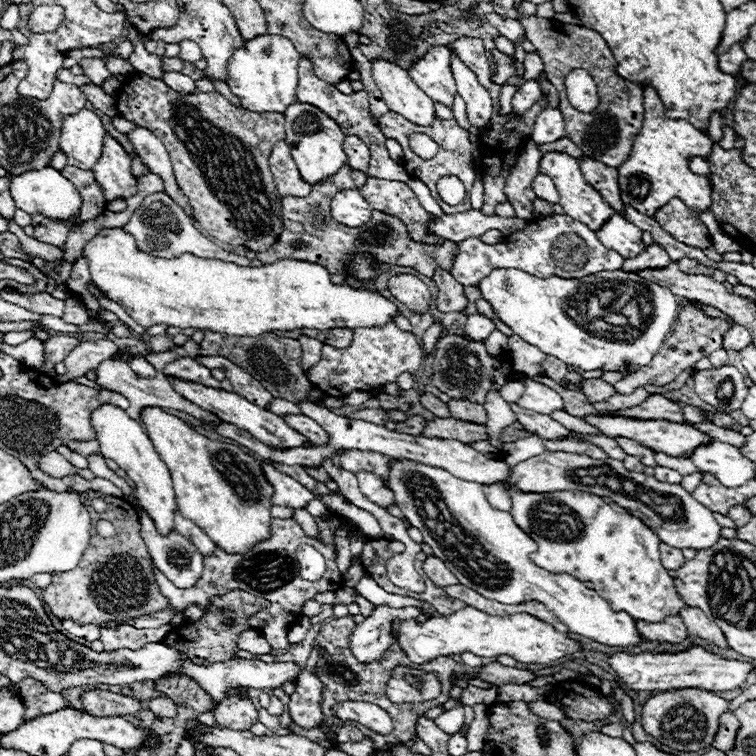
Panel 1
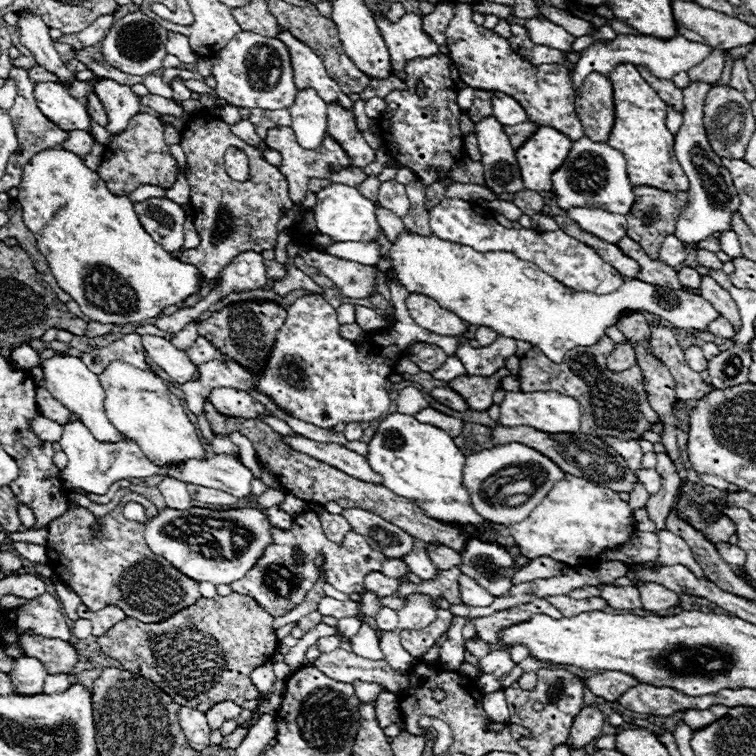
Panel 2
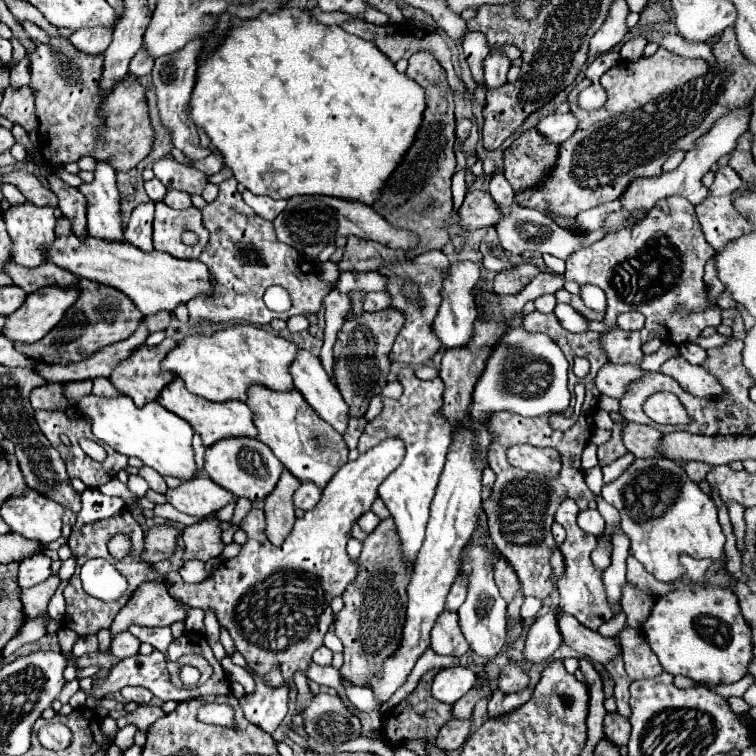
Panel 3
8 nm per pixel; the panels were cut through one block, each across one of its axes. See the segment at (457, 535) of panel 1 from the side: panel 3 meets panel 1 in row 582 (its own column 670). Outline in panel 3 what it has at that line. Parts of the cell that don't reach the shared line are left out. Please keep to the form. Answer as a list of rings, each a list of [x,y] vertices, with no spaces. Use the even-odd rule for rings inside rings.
[[[636,460],[618,480],[602,488],[602,498],[612,504],[622,518],[622,530],[630,538],[630,554],[660,582],[670,584],[684,576],[680,556],[710,558],[714,572],[722,564],[724,534],[718,524],[716,504],[694,484],[684,468],[674,460]]]

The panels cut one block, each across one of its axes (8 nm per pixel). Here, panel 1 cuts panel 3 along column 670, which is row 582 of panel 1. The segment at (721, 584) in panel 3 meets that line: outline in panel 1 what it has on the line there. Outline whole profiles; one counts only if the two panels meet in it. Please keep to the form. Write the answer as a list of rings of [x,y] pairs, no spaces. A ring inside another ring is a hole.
[[[512,486],[510,496],[512,496],[510,514],[514,522],[520,528],[524,528],[524,532],[528,532],[528,536],[532,536],[532,540],[538,544],[538,550],[530,556],[530,560],[536,566],[552,574],[566,572],[582,582],[592,582],[616,612],[624,610],[636,620],[664,622],[666,616],[676,616],[682,608],[686,608],[684,600],[680,598],[674,586],[674,580],[670,578],[670,574],[664,570],[660,562],[660,552],[658,552],[660,538],[628,510],[620,508],[614,502],[606,504],[600,496],[580,492],[580,490],[536,494],[536,492],[522,492],[520,488]]]

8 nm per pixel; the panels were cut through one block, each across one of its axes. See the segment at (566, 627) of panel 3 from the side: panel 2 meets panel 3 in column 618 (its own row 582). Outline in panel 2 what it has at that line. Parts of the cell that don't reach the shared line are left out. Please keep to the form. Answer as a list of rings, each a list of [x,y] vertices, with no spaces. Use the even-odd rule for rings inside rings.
[[[646,582],[646,584],[638,586],[638,590],[640,590],[640,600],[642,600],[644,610],[650,610],[650,612],[668,610],[668,608],[674,608],[680,604],[678,594],[674,594],[672,590],[664,588],[660,584]]]

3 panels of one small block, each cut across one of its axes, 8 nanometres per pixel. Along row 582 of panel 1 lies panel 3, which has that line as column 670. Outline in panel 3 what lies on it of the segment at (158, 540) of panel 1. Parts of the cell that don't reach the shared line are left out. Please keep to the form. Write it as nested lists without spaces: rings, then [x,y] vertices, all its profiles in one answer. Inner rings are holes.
[[[750,104],[746,108],[738,108],[734,112],[728,112],[726,116],[722,116],[722,120],[718,120],[718,124],[714,124],[714,128],[710,128],[710,132],[706,132],[706,136],[702,136],[702,140],[698,140],[698,146],[694,146],[690,152],[686,152],[684,162],[674,170],[674,172],[664,172],[658,178],[640,178],[636,182],[630,184],[630,188],[624,192],[624,196],[620,198],[624,202],[624,208],[616,214],[610,214],[604,222],[606,228],[610,228],[610,232],[618,232],[624,228],[624,220],[626,214],[634,208],[642,208],[642,210],[650,210],[660,198],[668,198],[668,196],[684,196],[688,198],[694,206],[702,204],[708,196],[708,188],[702,186],[702,176],[712,168],[712,164],[716,164],[724,154],[732,152],[736,148],[736,140],[748,130],[748,120],[750,120]]]

